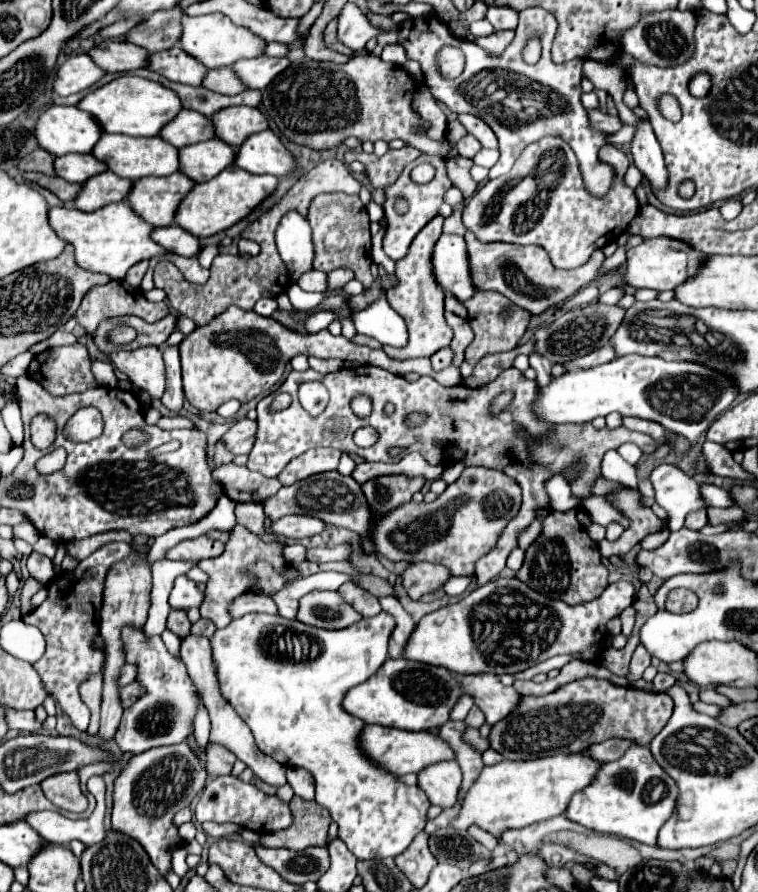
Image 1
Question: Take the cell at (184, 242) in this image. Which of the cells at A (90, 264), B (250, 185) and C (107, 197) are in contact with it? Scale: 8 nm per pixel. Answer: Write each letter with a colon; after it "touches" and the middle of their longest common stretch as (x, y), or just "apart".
A: touches (155, 242)
B: touches (185, 230)
C: apart

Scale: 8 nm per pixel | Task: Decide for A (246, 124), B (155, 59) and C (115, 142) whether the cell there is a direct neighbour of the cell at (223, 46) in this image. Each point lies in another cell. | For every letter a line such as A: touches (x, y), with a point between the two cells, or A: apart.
A: apart
B: touches (193, 57)
C: apart

